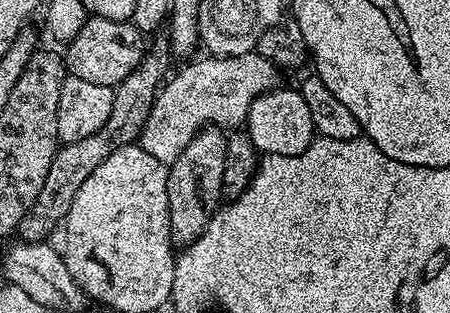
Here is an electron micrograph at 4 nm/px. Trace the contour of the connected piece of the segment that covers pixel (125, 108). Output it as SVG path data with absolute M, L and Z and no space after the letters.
M151 48L144 54L143 60L138 63L133 72L125 77L125 81L114 88L112 112L109 118L96 133L89 137L83 137L80 141L62 144L54 155L53 164L49 167L45 182L34 202L20 221L17 228L18 238L26 243L46 242L49 236L59 224L66 220L69 207L77 189L81 187L86 177L93 173L93 169L105 161L114 149L134 144L143 129L148 113L151 112L152 101L155 99L157 90L168 74L167 65L171 53L168 48Z

